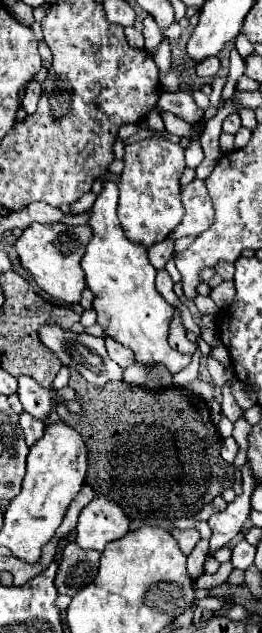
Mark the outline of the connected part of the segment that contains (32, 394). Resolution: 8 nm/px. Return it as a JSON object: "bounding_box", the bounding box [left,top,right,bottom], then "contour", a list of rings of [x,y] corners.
{"bounding_box":[18,374,56,420],"contour":[[[20,374],[18,378],[18,398],[26,412],[30,412],[34,418],[44,420],[50,414],[52,396],[56,394],[52,388],[42,388],[36,380],[32,380],[26,374]]]}

